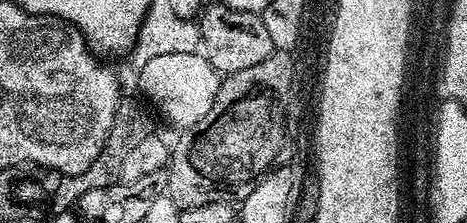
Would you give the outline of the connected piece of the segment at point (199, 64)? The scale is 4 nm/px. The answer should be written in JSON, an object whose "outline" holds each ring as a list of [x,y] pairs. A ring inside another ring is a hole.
{"outline":[[[201,52],[170,53],[156,55],[146,65],[137,70],[138,85],[141,91],[152,101],[178,129],[196,125],[208,109],[212,109],[212,101],[219,92],[221,76]]]}

